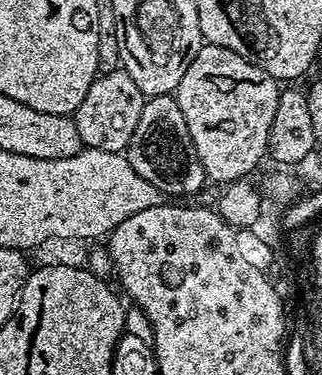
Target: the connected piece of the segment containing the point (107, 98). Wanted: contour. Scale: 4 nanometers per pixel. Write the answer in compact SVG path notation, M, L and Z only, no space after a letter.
M119 67L110 73L99 73L92 87L88 87L84 103L80 103L80 107L72 114L83 146L96 151L125 154L130 146L132 131L136 131L136 123L140 123L140 111L146 100L125 69Z

